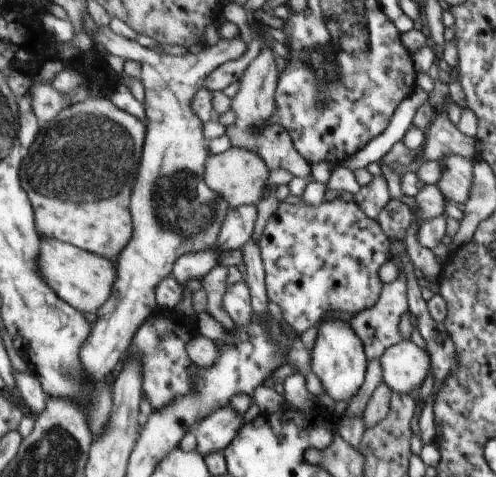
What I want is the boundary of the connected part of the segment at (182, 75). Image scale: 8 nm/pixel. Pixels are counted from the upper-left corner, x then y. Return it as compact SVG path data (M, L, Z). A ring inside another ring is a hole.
M89 16L83 20L81 31L93 41L93 49L121 56L124 61L140 63L138 80L144 88L142 105L146 116L141 166L129 200L133 234L119 254L115 288L112 288L110 298L95 312L97 319L91 323L92 332L79 352L86 380L95 384L117 366L138 328L157 310L155 290L159 283L171 276L174 263L187 253L211 248L218 238L230 207L219 193L205 183L208 142L201 133L203 122L192 109L192 100L205 86L206 76L220 64L235 60L246 51L246 45L240 38L220 38L215 46L205 45L195 54L165 54L142 47L136 41L111 32L108 27L95 29Z

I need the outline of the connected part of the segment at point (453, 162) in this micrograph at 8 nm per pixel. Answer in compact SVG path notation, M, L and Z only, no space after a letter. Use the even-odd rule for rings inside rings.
M447 155L439 160L442 162L442 173L435 184L447 201L464 204L469 196L473 162L459 155Z

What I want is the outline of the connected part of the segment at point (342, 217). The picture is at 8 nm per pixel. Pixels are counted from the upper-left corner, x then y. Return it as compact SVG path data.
M337 196L317 206L279 203L264 225L258 247L267 298L279 306L283 320L297 336L318 324L327 312L356 314L373 307L382 290L378 268L390 258L390 243L378 221L367 218L353 200L344 201Z

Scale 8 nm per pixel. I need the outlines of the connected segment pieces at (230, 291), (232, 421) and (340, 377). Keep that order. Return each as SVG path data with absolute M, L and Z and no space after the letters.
M243 280L226 285L222 296L222 307L235 327L246 325L250 321L253 310L248 288Z
M229 406L210 413L192 432L196 440L194 450L204 458L209 453L221 452L243 426L240 417Z
M337 318L323 319L318 324L316 338L310 354L310 372L320 380L323 390L333 400L349 400L361 390L365 372L365 355L362 342L353 332L350 324Z

